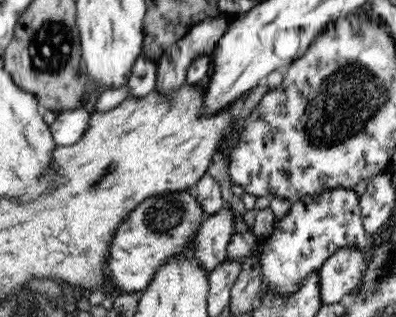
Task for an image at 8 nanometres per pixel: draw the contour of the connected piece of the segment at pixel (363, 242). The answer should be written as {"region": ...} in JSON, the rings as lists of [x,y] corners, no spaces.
{"region":[[[331,188],[321,194],[307,196],[300,201],[291,204],[288,212],[278,218],[273,233],[266,239],[261,240],[259,251],[261,251],[261,270],[263,270],[262,285],[269,284],[271,290],[277,290],[281,294],[294,292],[300,286],[301,280],[312,271],[319,270],[328,257],[331,257],[337,249],[349,246],[360,248],[361,252],[367,254],[371,251],[374,241],[373,237],[365,235],[360,217],[360,196],[354,188]]]}

